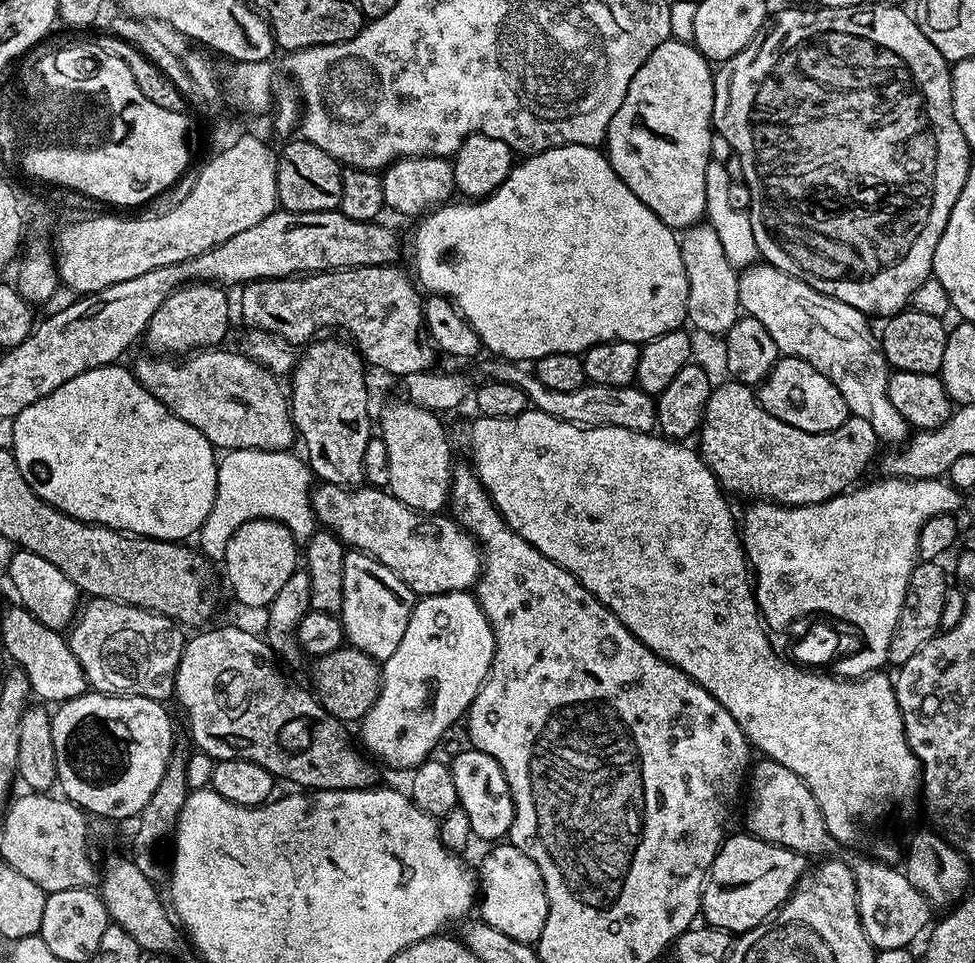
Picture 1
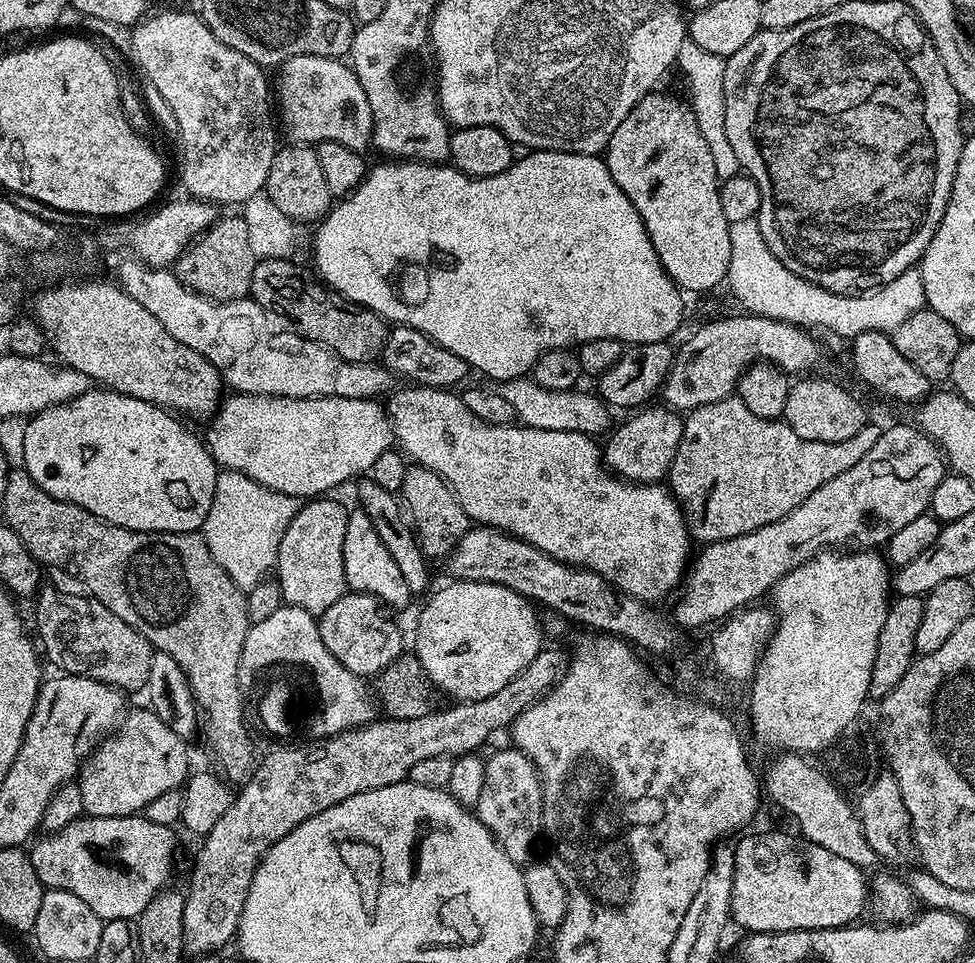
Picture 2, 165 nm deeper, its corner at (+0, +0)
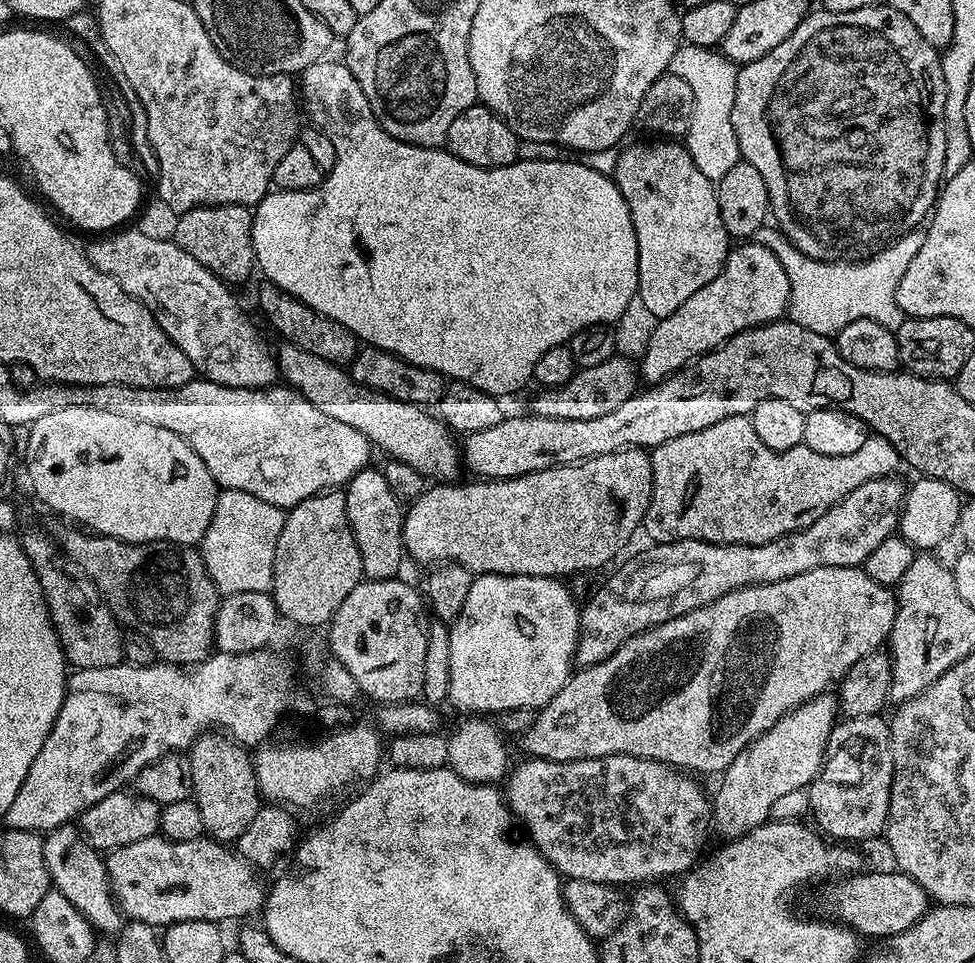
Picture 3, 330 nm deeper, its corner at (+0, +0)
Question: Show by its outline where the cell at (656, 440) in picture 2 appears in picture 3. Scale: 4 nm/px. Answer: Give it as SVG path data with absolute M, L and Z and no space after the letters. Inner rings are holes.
M623 448L580 464L561 464L559 468L512 476L508 480L460 483L433 483L407 505L404 550L411 559L413 556L420 564L460 564L473 574L568 578L564 576L592 572L610 563L643 525L652 493L652 458L643 448Z

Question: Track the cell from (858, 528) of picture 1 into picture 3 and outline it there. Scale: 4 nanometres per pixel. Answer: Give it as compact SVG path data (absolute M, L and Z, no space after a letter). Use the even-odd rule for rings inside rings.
M821 694L814 696L805 704L800 704L793 712L788 712L770 730L766 730L752 743L747 744L730 762L730 766L724 769L719 777L720 789L712 800L712 822L715 831L720 831L724 838L735 838L746 834L750 829L757 828L771 817L771 808L778 798L785 797L791 791L807 789L816 775L820 773L820 767L824 765L824 751L828 745L828 739L832 729L838 723L838 700L835 695Z

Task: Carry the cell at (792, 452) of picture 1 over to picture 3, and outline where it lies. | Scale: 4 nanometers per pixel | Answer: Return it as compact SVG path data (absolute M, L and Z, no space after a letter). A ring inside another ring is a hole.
M748 416L722 418L722 422L714 422L714 426L706 426L706 430L694 430L694 434L682 434L682 438L670 438L670 442L662 442L657 448L651 449L650 455L652 458L652 493L644 515L642 532L649 536L649 541L657 544L669 544L679 540L701 540L711 544L758 546L766 542L774 542L786 534L810 526L810 522L818 522L818 518L822 518L822 514L826 514L826 510L830 510L835 504L842 502L842 498L846 498L846 494L850 494L850 490L858 490L858 486L862 486L862 482L893 475L897 471L895 468L901 467L902 464L898 450L894 450L894 446L890 442L886 442L886 438L875 434L868 435L866 443L858 450L854 450L854 454L837 454L834 458L830 458L830 454L817 454L804 443L785 452L775 452L770 450L770 446L762 446L758 434L754 434L754 426Z

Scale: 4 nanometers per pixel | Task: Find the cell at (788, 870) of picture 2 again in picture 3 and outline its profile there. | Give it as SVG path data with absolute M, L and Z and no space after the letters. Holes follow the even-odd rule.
M899 870L892 872L868 872L863 874L848 874L837 879L836 884L824 900L833 912L835 919L845 928L851 928L861 937L883 938L902 934L902 930L910 930L914 922L923 918L930 907L930 898L906 873Z

